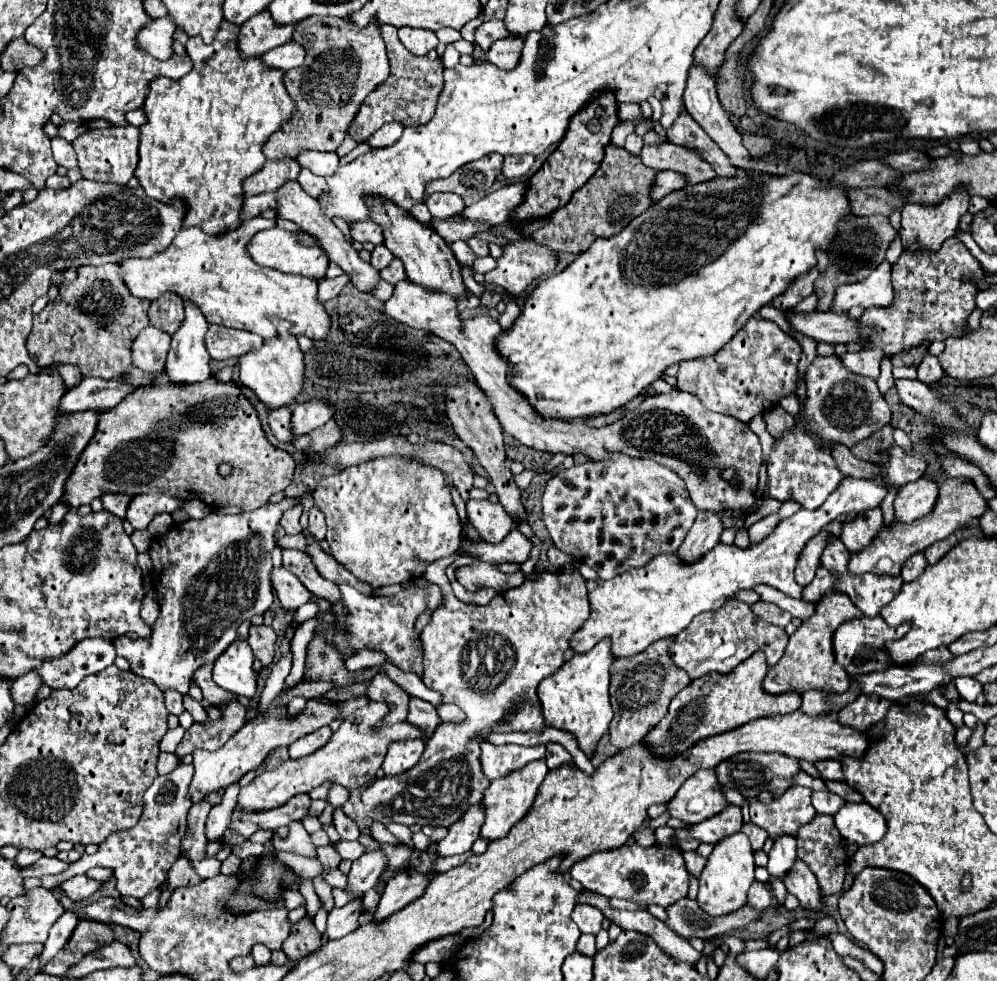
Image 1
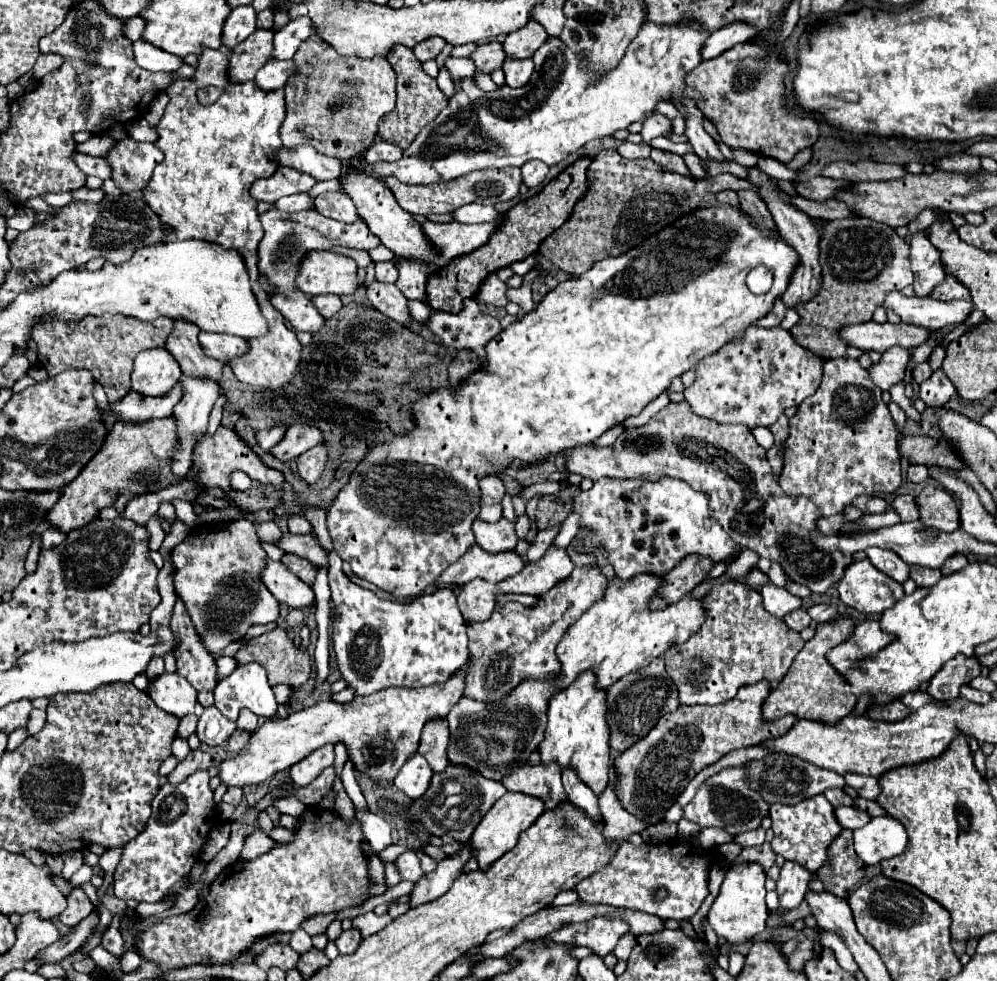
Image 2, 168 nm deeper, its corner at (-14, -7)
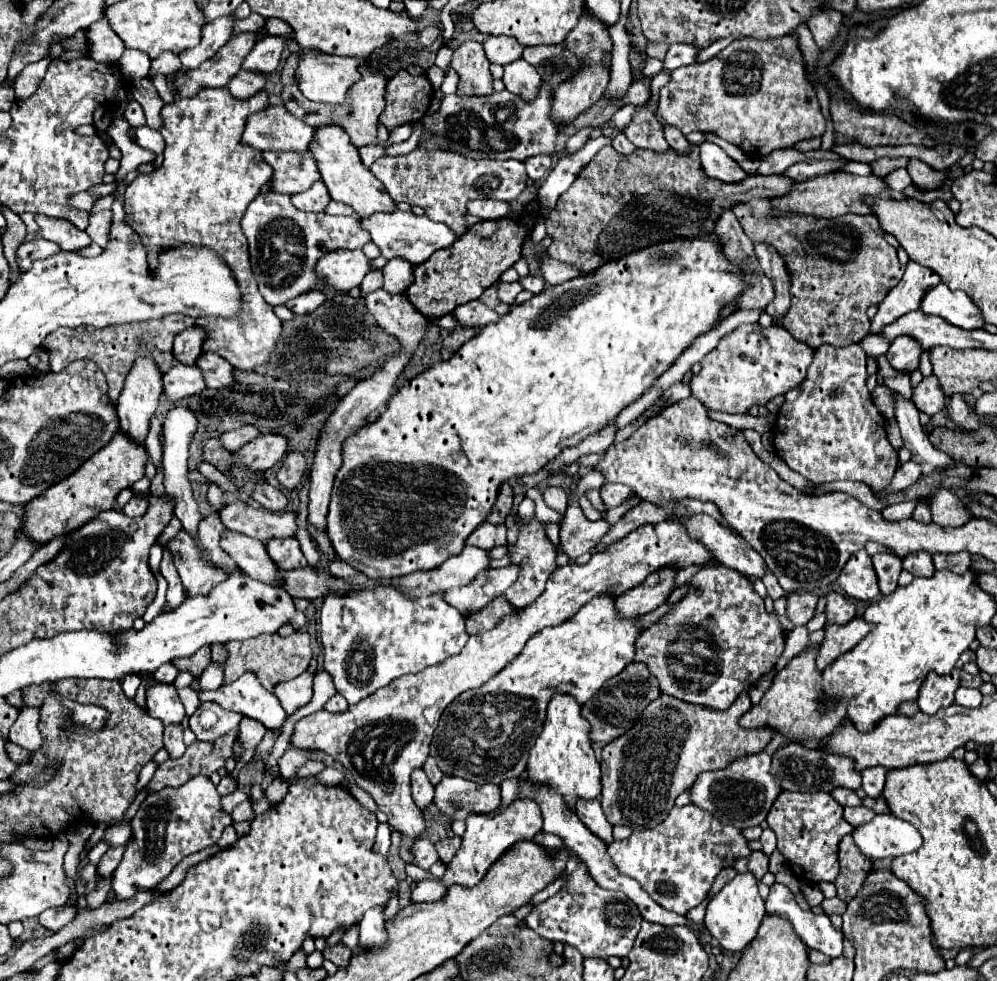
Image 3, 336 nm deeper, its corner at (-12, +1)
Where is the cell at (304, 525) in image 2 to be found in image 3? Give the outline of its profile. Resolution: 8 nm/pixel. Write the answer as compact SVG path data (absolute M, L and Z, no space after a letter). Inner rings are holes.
M258 484L256 488L254 488L254 498L264 506L264 508L268 508L268 510L272 510L272 512L284 512L286 510L286 506L288 506L288 500L286 500L286 496L280 492L280 490L276 490L276 488L272 488L270 484Z

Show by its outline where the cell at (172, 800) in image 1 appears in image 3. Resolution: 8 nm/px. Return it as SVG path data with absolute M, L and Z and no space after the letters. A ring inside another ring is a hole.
M192 776L178 788L166 786L148 794L136 816L130 820L132 836L126 844L120 864L113 872L112 890L115 898L128 900L138 890L156 888L184 858L184 850L188 856L212 846L220 840L222 830L230 824L232 818L222 810L218 790L208 776Z

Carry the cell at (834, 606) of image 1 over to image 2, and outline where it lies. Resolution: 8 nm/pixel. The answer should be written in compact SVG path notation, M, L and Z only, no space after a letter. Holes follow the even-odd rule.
M838 616L830 624L818 624L816 636L806 642L806 646L800 650L800 654L794 658L794 664L786 672L786 676L780 680L778 688L774 688L768 698L762 704L762 720L772 722L782 716L796 716L798 720L818 720L824 724L836 724L838 720L846 718L854 706L856 696L850 690L850 684L842 680L842 676L828 664L826 652L838 646L842 640L850 638L854 630L854 622L848 616Z

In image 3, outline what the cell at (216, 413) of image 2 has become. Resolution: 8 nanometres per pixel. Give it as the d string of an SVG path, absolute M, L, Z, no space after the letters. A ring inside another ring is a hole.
M132 496L130 502L122 508L126 516L144 516L150 504L150 496Z

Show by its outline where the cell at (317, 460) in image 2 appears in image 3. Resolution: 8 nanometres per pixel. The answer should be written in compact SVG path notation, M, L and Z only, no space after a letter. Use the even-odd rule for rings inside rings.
M288 452L284 458L284 464L278 472L278 480L280 484L284 484L286 488L296 488L302 478L306 474L306 458L302 452Z

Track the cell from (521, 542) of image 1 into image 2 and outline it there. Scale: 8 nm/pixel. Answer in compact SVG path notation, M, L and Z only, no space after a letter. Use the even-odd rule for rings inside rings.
M472 546L462 560L456 564L450 564L442 576L438 576L438 582L434 582L436 588L448 588L448 586L464 586L470 580L482 578L486 582L500 582L508 576L518 574L524 568L524 558L514 552L500 552L492 554L482 550L480 546Z

